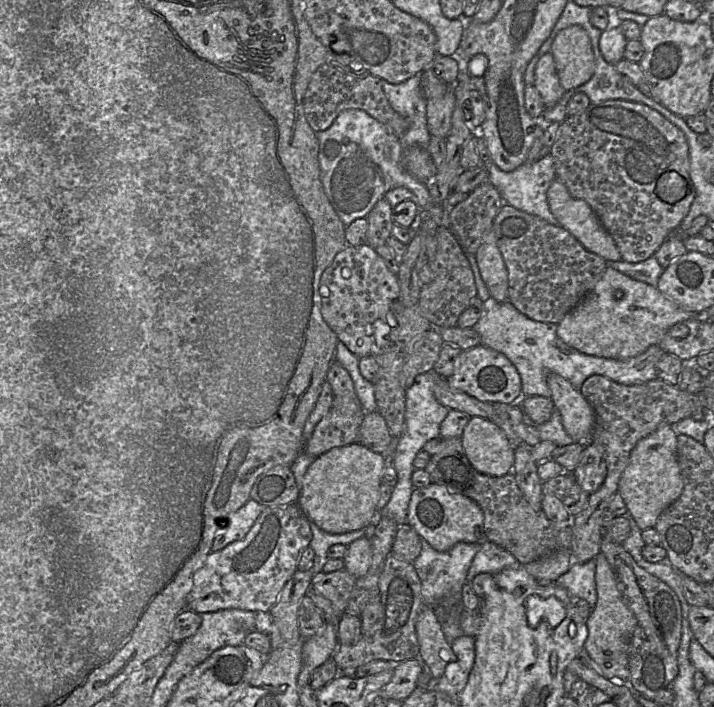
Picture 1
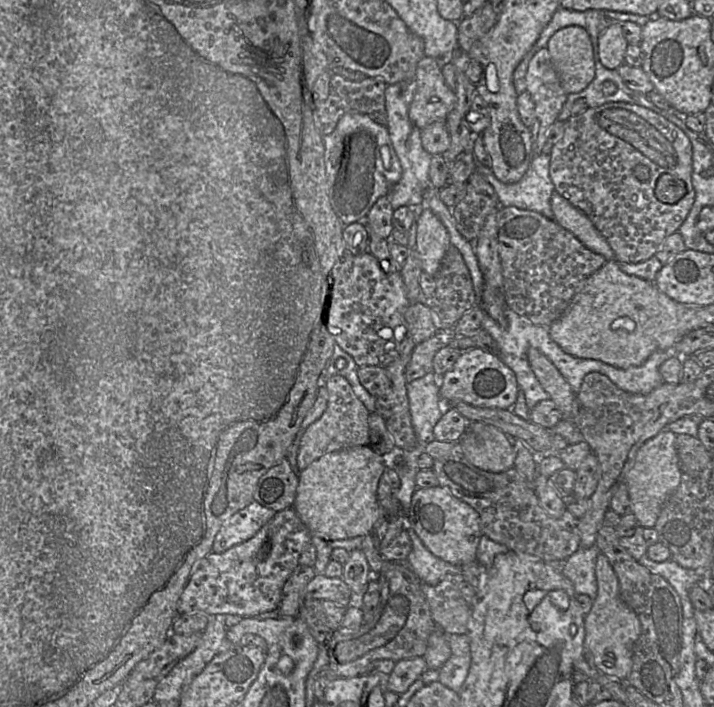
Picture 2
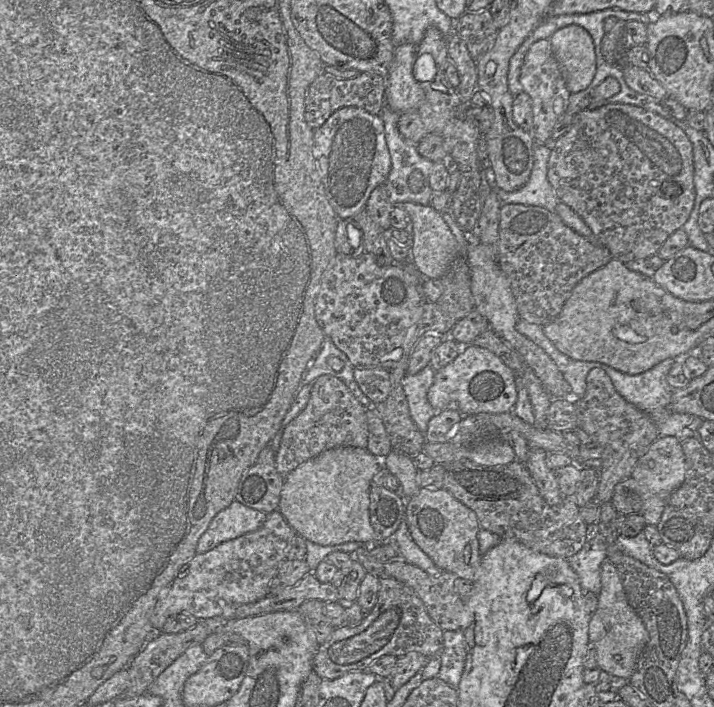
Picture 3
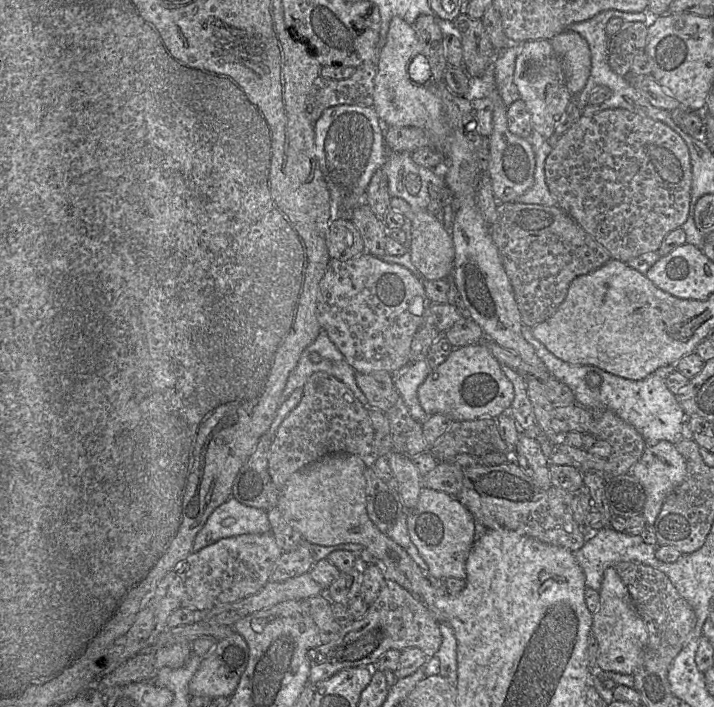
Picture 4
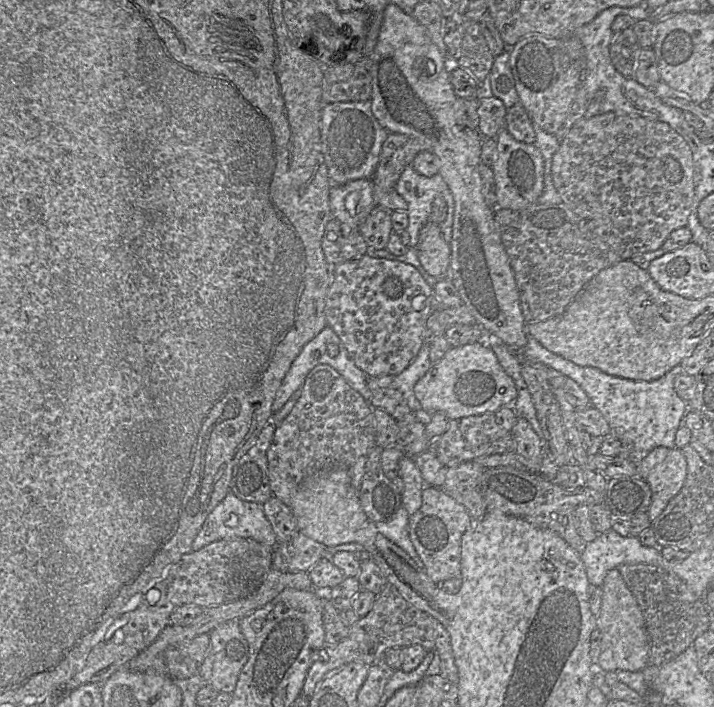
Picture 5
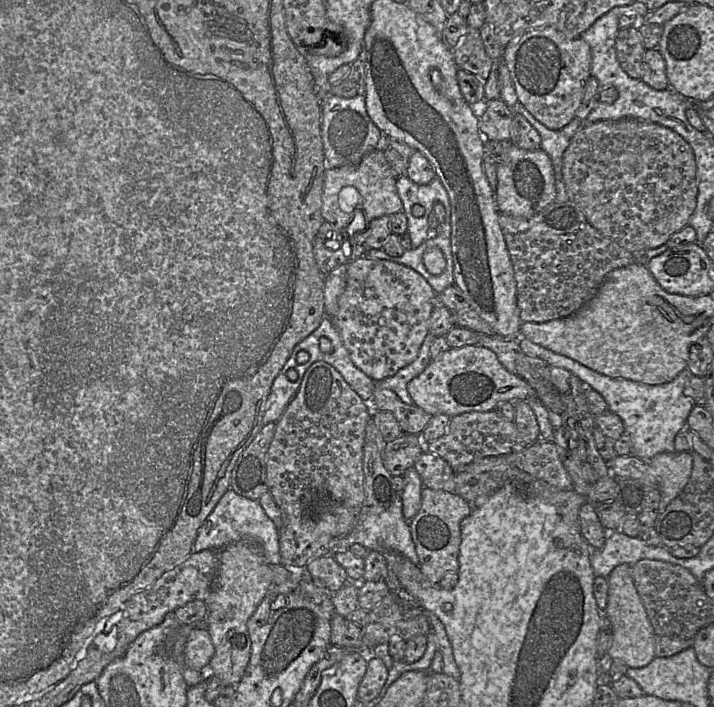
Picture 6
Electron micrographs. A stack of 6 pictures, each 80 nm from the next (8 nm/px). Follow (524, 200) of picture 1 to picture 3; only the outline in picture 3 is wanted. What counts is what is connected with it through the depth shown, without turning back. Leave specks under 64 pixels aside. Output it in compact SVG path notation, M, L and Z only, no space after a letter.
M534 143L534 162L529 180L514 192L506 192L497 187L490 174L490 183L502 204L537 206L556 212L559 199L547 177L550 154L551 150L545 145Z

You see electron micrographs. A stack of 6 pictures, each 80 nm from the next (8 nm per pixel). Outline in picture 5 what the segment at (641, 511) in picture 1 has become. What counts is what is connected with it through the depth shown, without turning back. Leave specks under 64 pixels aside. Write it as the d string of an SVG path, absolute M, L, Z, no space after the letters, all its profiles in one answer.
M659 446L636 464L638 476L648 483L652 491L647 514L653 522L683 487L687 476L687 461L681 449Z

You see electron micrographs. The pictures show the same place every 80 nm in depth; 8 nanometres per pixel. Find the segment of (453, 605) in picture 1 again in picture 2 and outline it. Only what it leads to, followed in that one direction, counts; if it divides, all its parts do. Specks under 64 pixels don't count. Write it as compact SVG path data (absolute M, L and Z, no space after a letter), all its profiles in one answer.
M407 528L407 531L411 540L412 549L407 556L406 563L411 567L421 582L436 585L448 574L461 574L459 566L434 556L425 547L413 529Z

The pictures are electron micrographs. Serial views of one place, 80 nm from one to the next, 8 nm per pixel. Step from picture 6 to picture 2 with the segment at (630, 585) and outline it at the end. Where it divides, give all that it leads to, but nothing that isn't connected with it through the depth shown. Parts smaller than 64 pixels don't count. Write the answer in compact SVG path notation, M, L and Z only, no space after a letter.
M601 553L596 560L596 579L598 593L591 611L585 616L584 646L592 653L601 672L627 682L632 669L633 646L641 634L641 623L636 613L623 600L618 577L607 557Z

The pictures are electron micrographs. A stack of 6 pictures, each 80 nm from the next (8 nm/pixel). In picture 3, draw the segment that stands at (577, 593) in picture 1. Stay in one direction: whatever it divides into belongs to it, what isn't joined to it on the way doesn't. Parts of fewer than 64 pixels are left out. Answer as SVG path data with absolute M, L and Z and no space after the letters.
M590 532L582 549L568 559L584 591L598 596L601 590L601 566L607 560L607 547L599 532Z

